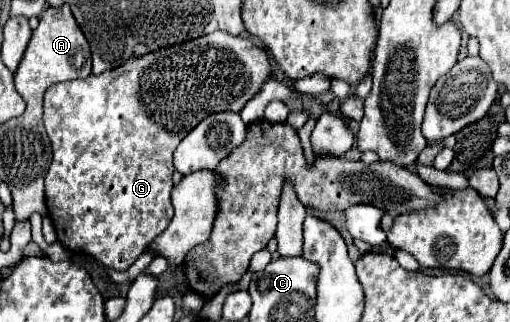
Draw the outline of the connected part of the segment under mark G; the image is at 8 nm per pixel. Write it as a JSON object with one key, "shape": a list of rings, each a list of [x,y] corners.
{"shape":[[[217,31],[177,47],[131,59],[101,75],[51,85],[45,93],[43,115],[53,145],[53,163],[45,177],[45,201],[57,231],[57,241],[63,243],[69,253],[91,255],[117,271],[127,271],[173,217],[171,175],[175,171],[175,147],[207,115],[241,111],[271,77],[271,59],[257,41]]]}

